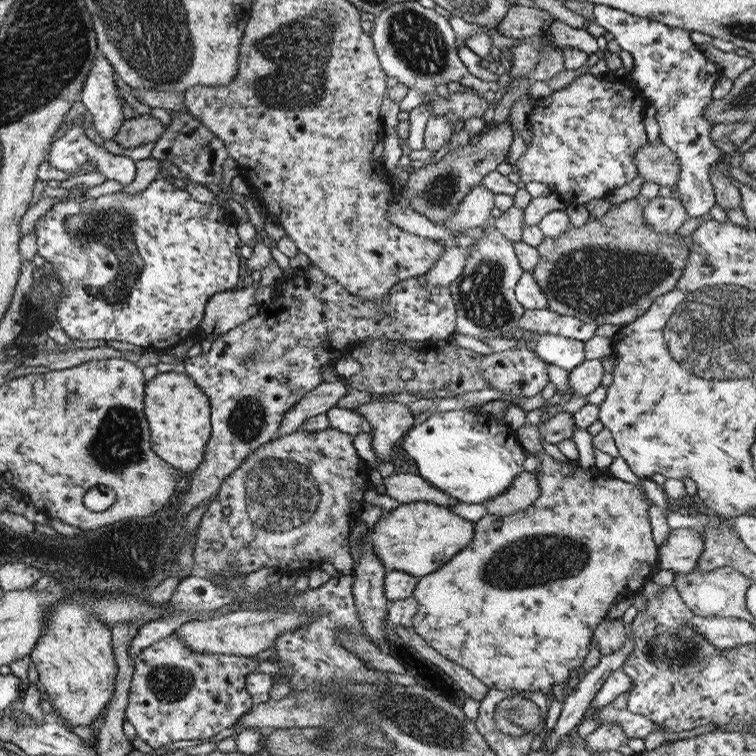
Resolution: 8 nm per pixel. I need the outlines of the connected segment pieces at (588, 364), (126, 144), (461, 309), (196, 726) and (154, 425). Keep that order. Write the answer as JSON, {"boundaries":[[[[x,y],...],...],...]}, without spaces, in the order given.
{"boundaries":[[[[585,359],[582,364],[578,364],[576,368],[569,371],[568,376],[572,395],[587,397],[594,389],[601,385],[604,372],[602,359]]],[[[146,113],[126,119],[112,139],[123,148],[134,148],[148,142],[155,143],[165,130],[166,126],[160,120]]],[[[495,227],[483,228],[484,236],[480,240],[476,240],[470,246],[468,257],[466,257],[466,265],[464,271],[457,276],[449,284],[450,294],[456,306],[456,330],[466,336],[473,336],[474,338],[484,340],[488,338],[511,338],[516,330],[519,328],[518,319],[522,317],[526,309],[516,300],[515,286],[518,279],[522,276],[523,270],[515,253],[513,243],[496,230]]],[[[168,635],[135,658],[125,719],[153,749],[178,740],[207,740],[248,713],[253,704],[244,678],[260,672],[255,655],[236,656],[192,651],[178,635]]],[[[183,371],[162,372],[146,382],[144,412],[150,426],[152,451],[167,463],[173,471],[192,473],[202,463],[211,436],[211,406],[204,391]]]]}

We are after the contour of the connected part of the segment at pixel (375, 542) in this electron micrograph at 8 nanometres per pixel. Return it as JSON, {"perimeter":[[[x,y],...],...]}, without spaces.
{"perimeter":[[[416,502],[402,504],[385,519],[378,520],[365,535],[370,546],[382,559],[387,571],[406,572],[414,577],[426,576],[440,569],[457,552],[468,546],[474,538],[474,526],[470,520],[433,503]]]}

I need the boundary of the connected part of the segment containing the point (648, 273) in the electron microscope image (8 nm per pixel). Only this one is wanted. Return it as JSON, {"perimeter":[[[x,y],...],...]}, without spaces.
{"perimeter":[[[636,198],[619,204],[611,204],[608,212],[600,219],[588,218],[581,227],[571,226],[554,239],[545,238],[538,246],[538,264],[531,272],[542,288],[548,309],[564,316],[574,316],[584,322],[598,325],[616,324],[626,326],[642,316],[659,296],[674,290],[688,261],[689,242],[692,236],[682,238],[679,234],[660,234],[644,222],[644,207]]]}

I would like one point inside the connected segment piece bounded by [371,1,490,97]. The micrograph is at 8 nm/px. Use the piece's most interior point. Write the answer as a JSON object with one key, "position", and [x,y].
{"position":[416,45]}

